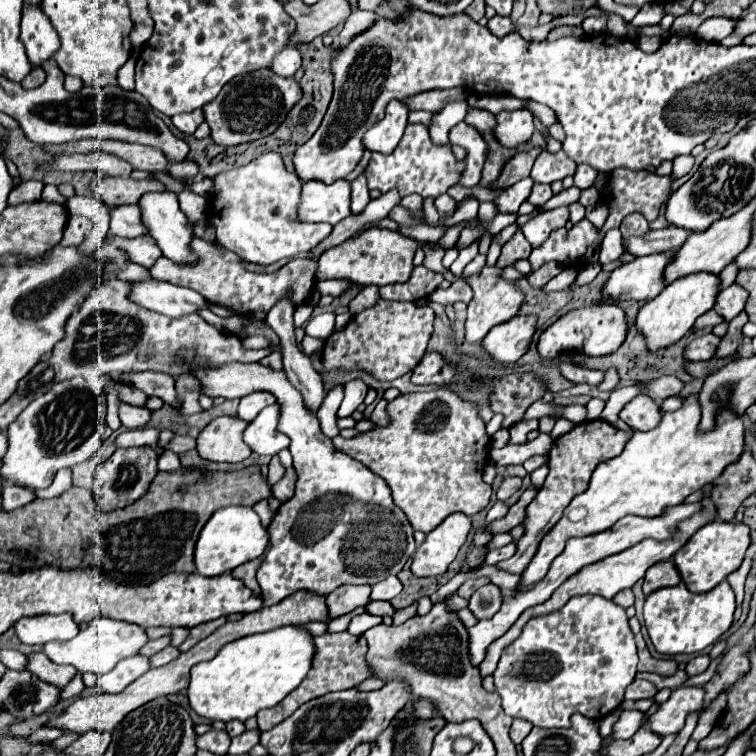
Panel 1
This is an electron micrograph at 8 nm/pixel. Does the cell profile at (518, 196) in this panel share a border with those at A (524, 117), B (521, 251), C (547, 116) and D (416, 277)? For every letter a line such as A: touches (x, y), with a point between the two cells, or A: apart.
A: apart
B: apart
C: apart
D: apart

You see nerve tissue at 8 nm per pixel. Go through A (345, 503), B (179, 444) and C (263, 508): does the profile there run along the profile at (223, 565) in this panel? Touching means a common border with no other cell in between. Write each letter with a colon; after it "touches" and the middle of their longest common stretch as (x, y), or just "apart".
A: touches (268, 535)
B: apart
C: touches (258, 517)

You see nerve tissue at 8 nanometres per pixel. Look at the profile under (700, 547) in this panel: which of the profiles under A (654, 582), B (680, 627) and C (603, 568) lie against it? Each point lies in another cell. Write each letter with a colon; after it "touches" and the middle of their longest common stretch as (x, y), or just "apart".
A: touches (677, 569)
B: touches (702, 591)
C: touches (692, 535)

